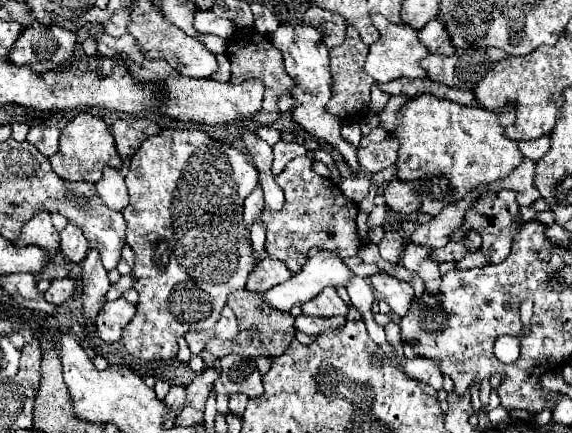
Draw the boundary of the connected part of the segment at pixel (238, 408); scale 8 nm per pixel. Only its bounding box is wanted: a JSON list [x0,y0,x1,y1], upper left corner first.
[229,394,249,414]

